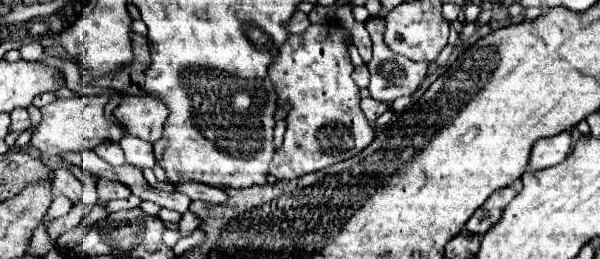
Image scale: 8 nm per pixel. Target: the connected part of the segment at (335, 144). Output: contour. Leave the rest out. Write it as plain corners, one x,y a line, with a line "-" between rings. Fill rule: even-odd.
312,24
304,34
292,34
286,44
280,48
278,60
270,68
270,80
280,96
282,102
290,102
292,110
288,112
288,128
284,136
284,144
276,150
270,174
276,176
278,180
294,180
300,178
308,172
316,172
322,168
328,168
336,162
348,160
362,152
374,138
376,132
366,120
364,112
360,112
360,88
352,80
352,62
346,50
346,40
350,38
350,32
344,30
338,24

